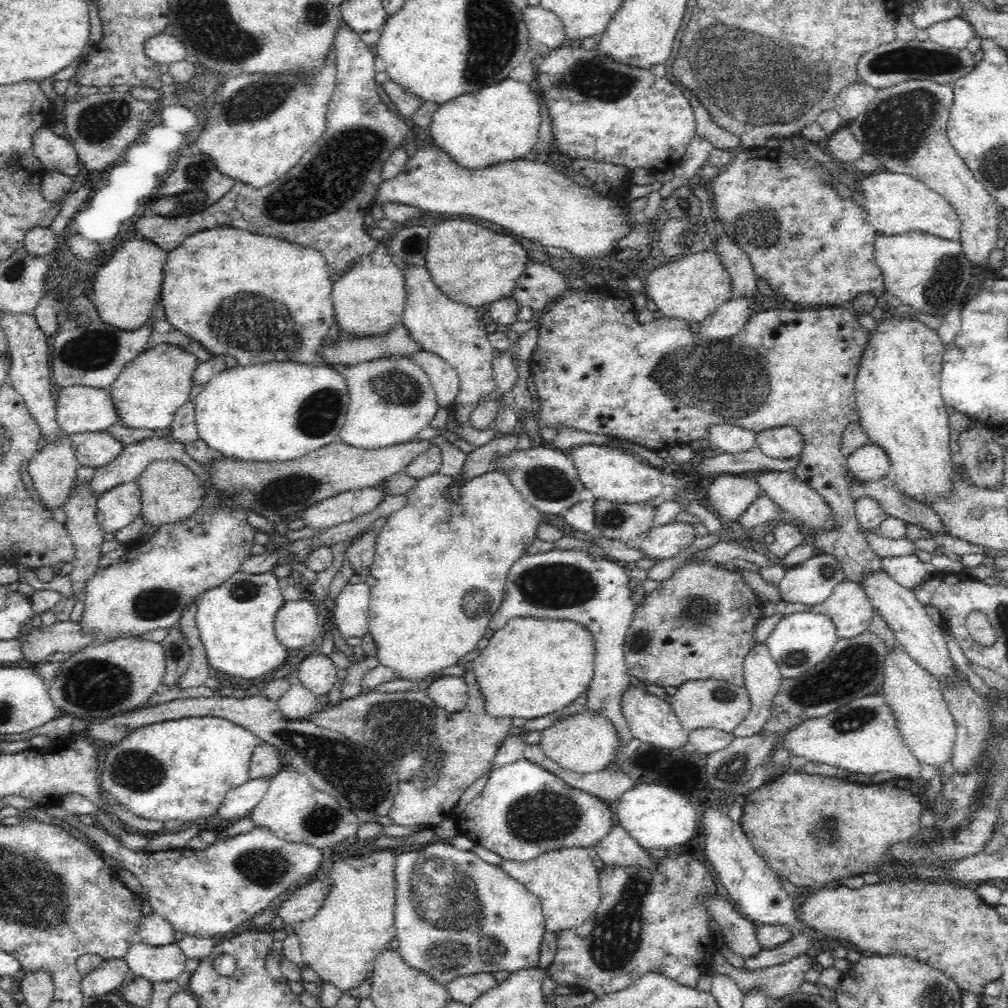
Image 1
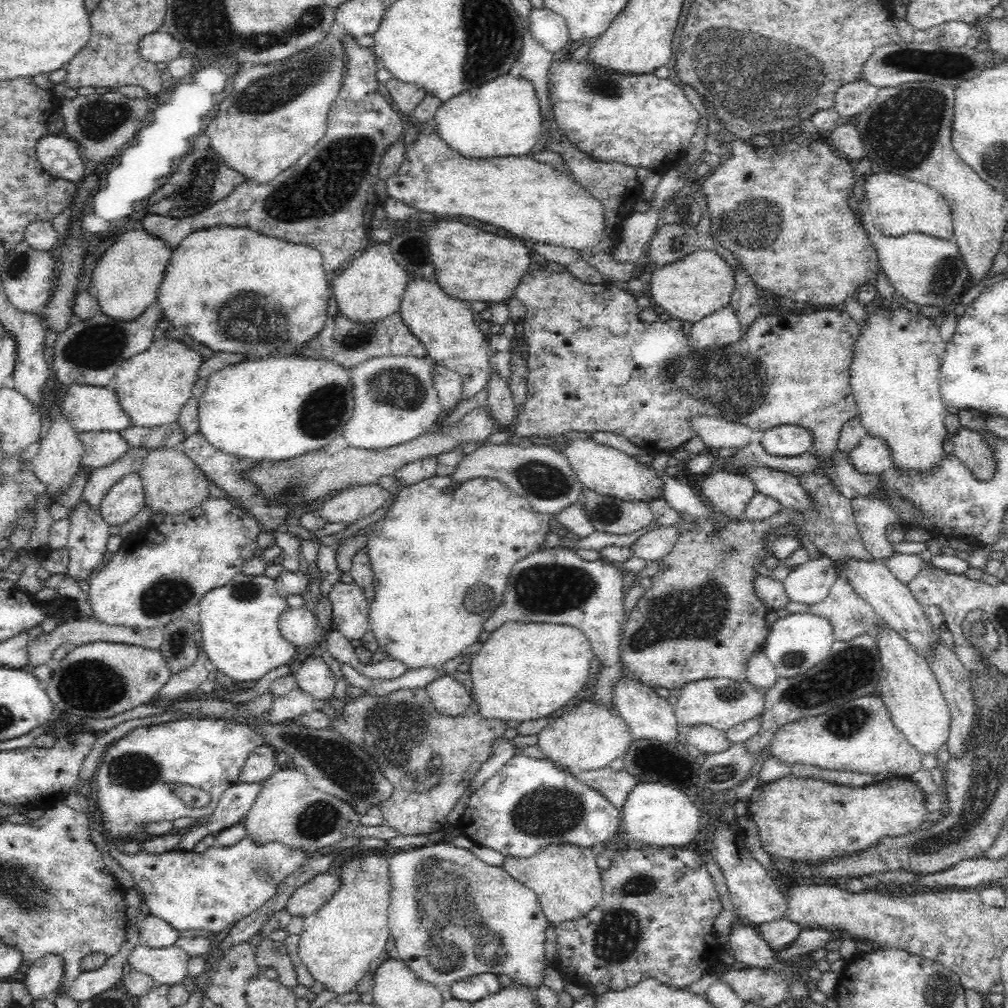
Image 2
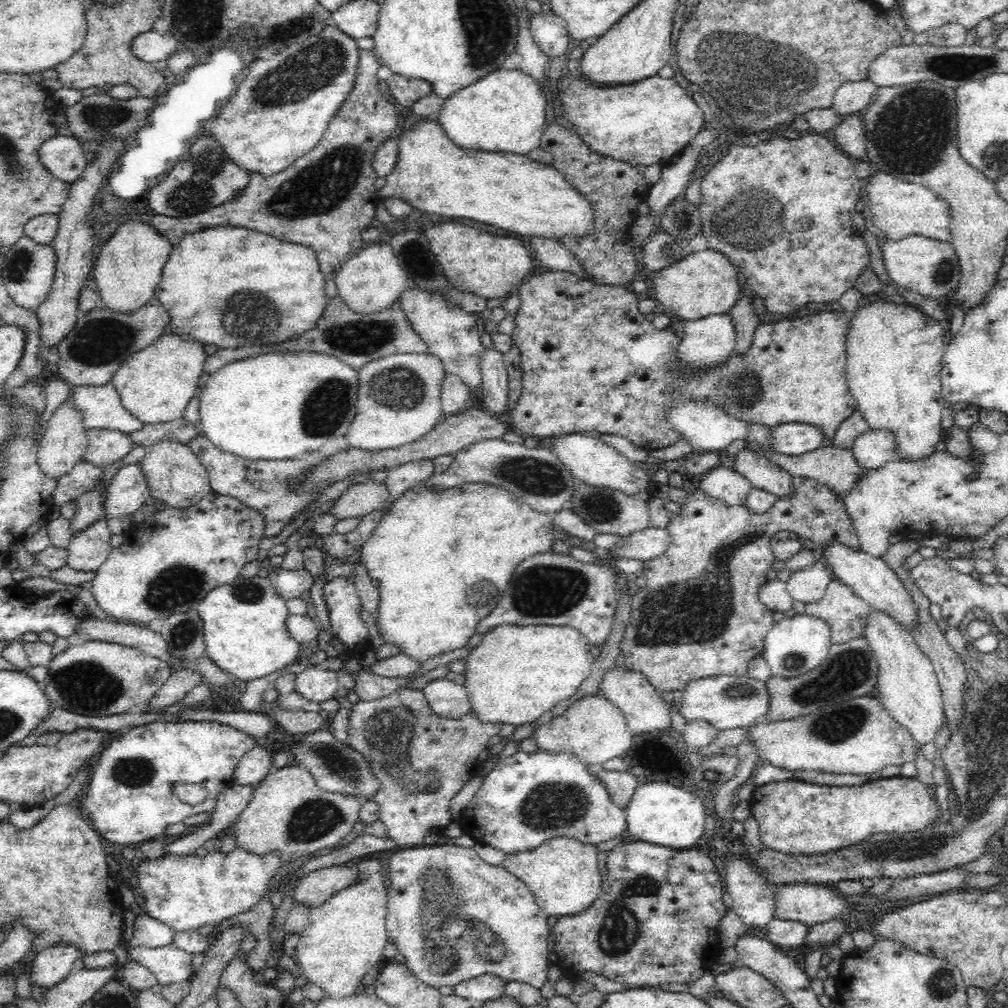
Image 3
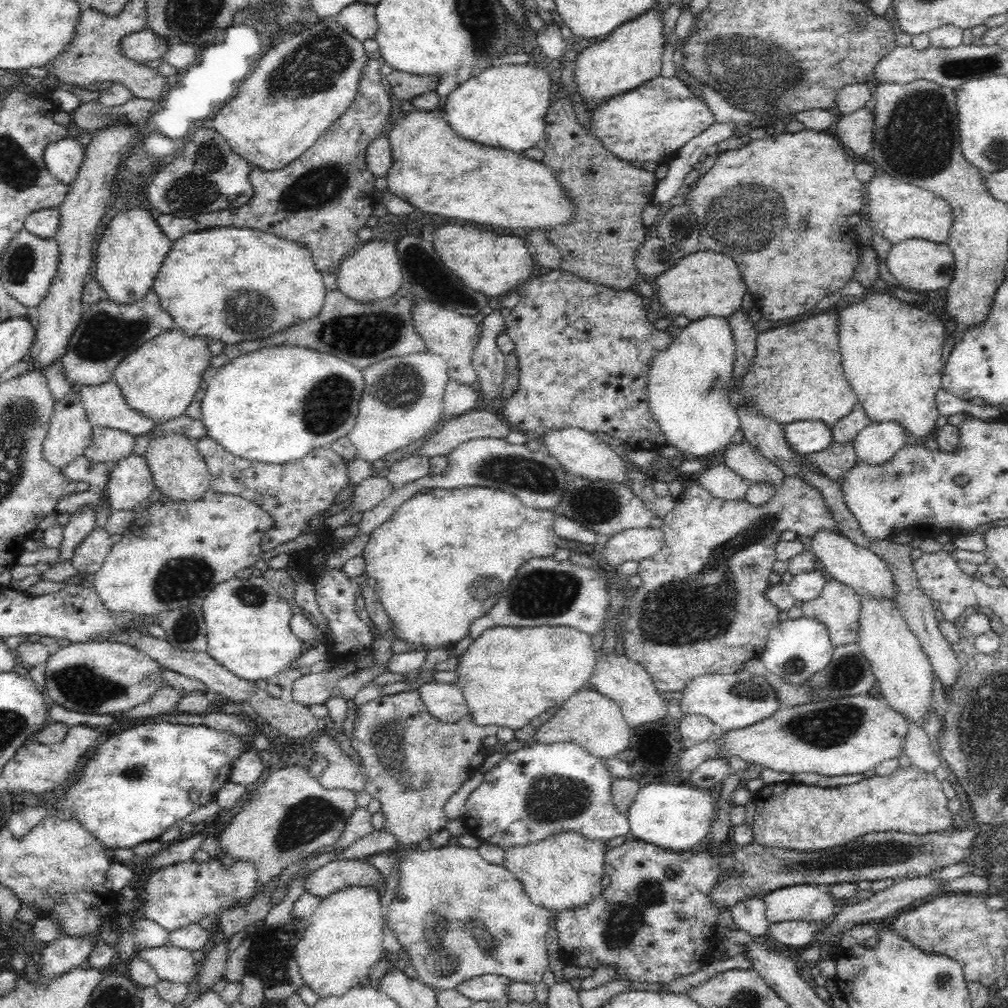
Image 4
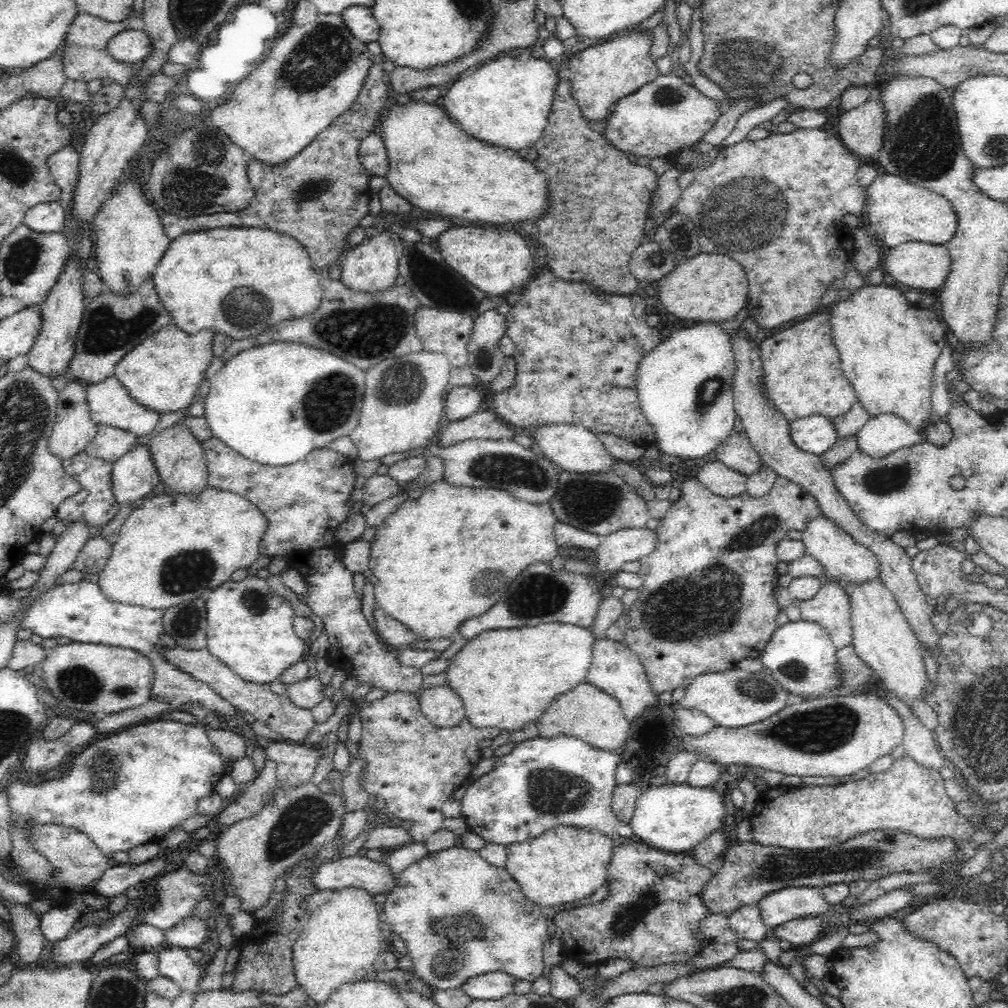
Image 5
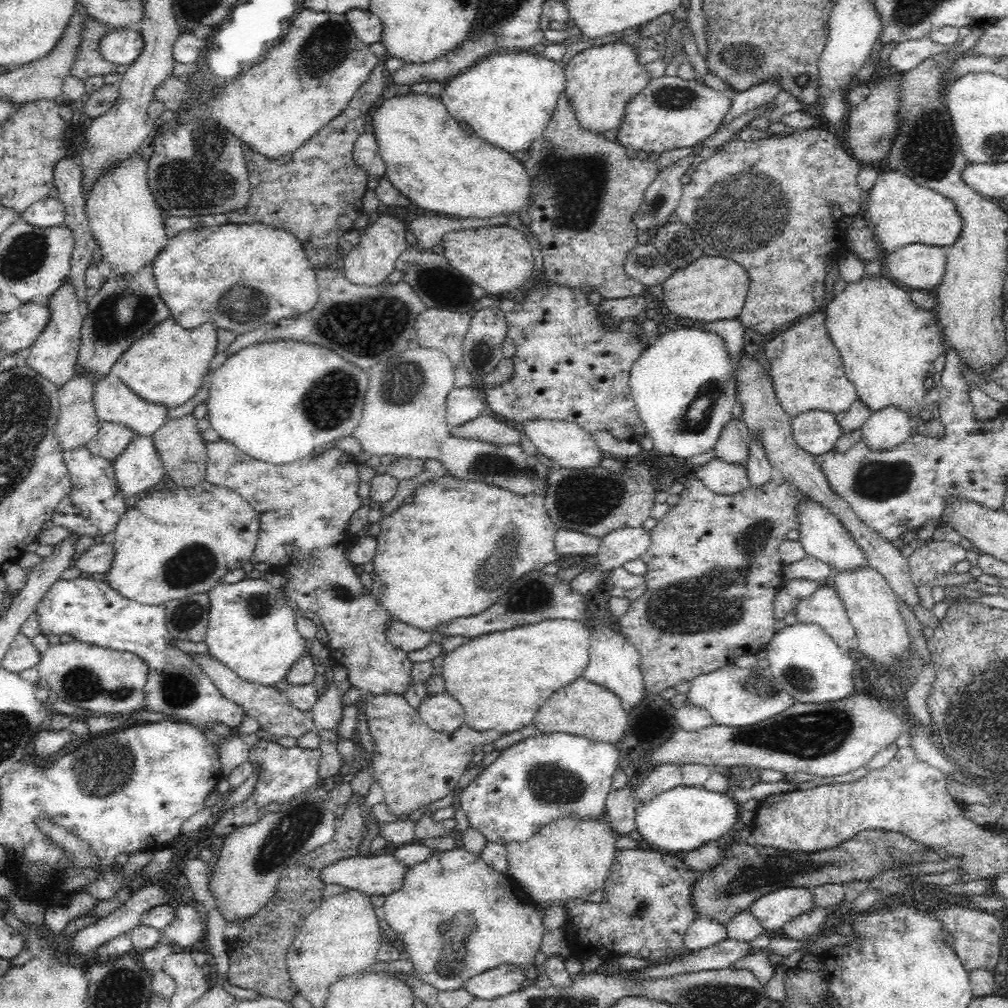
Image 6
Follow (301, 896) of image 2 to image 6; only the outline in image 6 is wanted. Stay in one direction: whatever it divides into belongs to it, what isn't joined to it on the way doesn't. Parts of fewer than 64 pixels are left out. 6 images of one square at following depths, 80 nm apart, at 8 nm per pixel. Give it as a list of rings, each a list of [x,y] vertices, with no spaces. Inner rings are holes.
[[[385,852],[379,856],[356,855],[337,860],[321,872],[321,881],[325,886],[338,885],[345,889],[359,890],[370,896],[381,895],[387,897],[396,890],[400,890],[405,881],[406,866],[399,864],[394,855]]]

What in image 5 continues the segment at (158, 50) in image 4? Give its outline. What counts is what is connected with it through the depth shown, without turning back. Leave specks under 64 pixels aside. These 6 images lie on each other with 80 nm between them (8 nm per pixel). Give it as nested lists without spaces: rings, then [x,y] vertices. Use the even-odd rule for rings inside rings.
[[[128,29],[114,35],[108,44],[111,57],[118,62],[140,62],[154,53],[151,38],[144,29]]]

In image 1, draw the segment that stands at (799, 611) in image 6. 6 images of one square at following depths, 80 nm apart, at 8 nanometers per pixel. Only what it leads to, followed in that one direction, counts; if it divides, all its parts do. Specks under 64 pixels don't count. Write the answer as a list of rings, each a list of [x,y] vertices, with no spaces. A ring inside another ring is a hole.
[[[848,579],[840,581],[824,602],[811,607],[812,612],[831,618],[839,639],[854,638],[868,630],[873,610],[863,587]]]

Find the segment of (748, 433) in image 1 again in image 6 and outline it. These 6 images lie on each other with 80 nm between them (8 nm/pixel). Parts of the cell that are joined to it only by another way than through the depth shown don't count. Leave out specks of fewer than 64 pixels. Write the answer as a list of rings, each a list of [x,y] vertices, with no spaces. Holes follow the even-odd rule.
[[[678,328],[661,334],[639,355],[630,371],[631,397],[647,436],[653,440],[653,448],[662,454],[683,459],[713,449],[723,427],[733,418],[732,409],[737,400],[734,376],[735,365],[718,333]]]

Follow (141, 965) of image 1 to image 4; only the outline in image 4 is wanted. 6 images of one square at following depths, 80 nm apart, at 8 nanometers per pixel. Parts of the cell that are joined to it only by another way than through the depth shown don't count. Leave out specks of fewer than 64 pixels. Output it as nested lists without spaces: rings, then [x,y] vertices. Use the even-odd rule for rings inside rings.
[[[168,943],[158,948],[139,948],[134,956],[143,958],[154,967],[159,980],[173,983],[194,983],[198,963],[191,952]]]

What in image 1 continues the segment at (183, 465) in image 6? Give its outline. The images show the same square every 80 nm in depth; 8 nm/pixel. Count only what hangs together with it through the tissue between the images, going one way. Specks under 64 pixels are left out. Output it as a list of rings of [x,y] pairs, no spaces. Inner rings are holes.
[[[152,461],[146,470],[136,480],[138,488],[140,489],[140,510],[145,527],[150,529],[158,523],[178,523],[182,519],[193,515],[200,506],[202,506],[202,496],[204,496],[204,489],[199,478],[194,475],[188,468],[184,467],[176,461]]]

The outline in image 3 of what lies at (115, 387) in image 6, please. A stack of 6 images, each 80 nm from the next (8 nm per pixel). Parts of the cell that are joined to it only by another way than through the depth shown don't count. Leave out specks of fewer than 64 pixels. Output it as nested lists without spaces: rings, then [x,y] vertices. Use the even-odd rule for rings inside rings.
[[[111,383],[70,388],[68,400],[82,413],[82,423],[86,430],[108,429],[130,434],[132,430],[142,428],[142,421],[124,408]]]

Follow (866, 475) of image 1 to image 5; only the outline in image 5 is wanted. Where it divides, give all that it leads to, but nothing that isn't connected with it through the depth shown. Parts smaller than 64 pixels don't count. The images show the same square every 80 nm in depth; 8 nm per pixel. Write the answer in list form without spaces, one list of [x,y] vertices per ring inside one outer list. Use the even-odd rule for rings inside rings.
[[[881,414],[871,419],[856,434],[857,450],[868,457],[880,458],[892,454],[895,450],[906,446],[921,444],[925,440],[922,433],[912,428],[902,417],[894,414]]]

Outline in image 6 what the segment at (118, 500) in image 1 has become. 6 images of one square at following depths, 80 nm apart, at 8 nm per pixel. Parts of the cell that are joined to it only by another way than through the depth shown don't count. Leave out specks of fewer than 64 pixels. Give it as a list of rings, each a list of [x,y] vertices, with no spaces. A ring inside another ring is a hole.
[[[135,435],[126,450],[112,463],[118,489],[125,498],[160,485],[165,472],[151,436]]]

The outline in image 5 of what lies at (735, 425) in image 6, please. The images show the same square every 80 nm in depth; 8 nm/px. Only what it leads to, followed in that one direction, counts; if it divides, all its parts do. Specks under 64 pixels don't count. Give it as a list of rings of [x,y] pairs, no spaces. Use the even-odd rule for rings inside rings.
[[[744,430],[740,434],[730,434],[715,448],[715,452],[718,461],[747,477],[759,473],[766,466]]]

